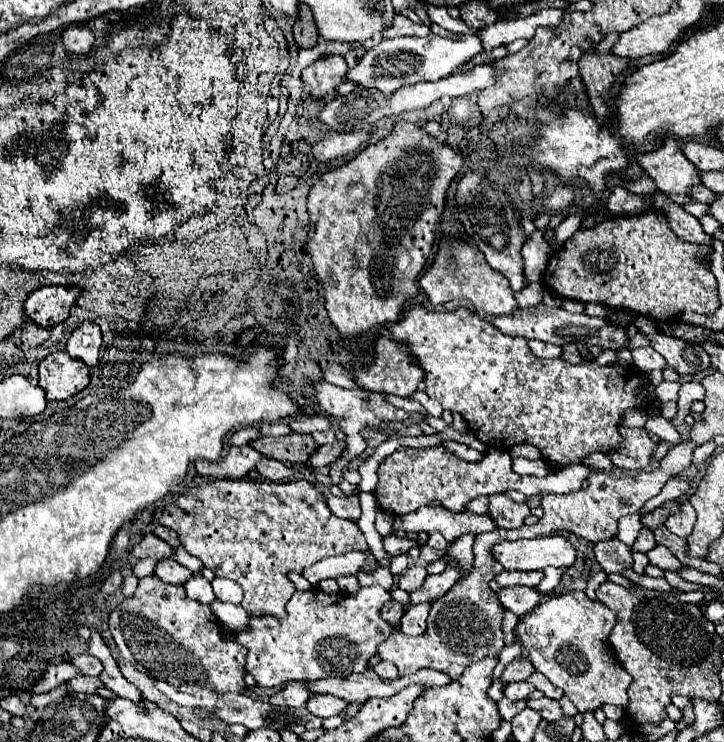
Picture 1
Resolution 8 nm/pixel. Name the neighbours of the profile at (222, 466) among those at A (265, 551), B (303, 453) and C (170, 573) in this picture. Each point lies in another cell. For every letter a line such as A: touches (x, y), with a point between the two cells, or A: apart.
A: touches (227, 478)
B: touches (255, 449)
C: apart

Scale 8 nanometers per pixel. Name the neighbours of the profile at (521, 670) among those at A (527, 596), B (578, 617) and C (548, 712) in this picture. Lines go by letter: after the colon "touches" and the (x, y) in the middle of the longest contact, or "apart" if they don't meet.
A: apart
B: touches (530, 660)
C: apart

